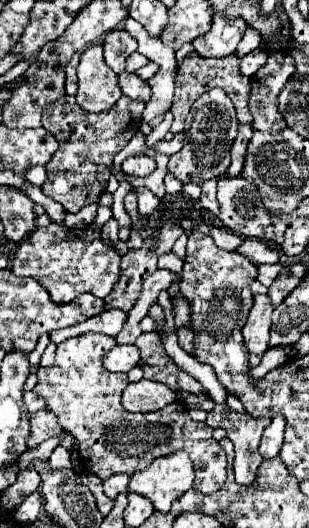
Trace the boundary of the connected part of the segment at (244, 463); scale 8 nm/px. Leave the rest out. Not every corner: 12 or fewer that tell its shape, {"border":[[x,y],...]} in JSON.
{"border":[[216,405],[206,423],[234,443],[236,483],[250,487],[262,457],[268,417]]}

